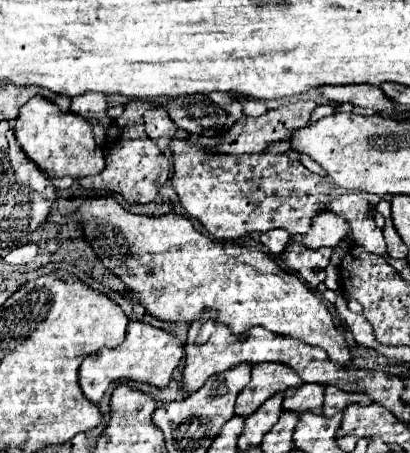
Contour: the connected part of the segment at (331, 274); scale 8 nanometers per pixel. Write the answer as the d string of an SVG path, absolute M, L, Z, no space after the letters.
M328 264L324 284L326 284L326 288L332 288L332 290L340 288L340 274L338 274L338 266L336 264Z

